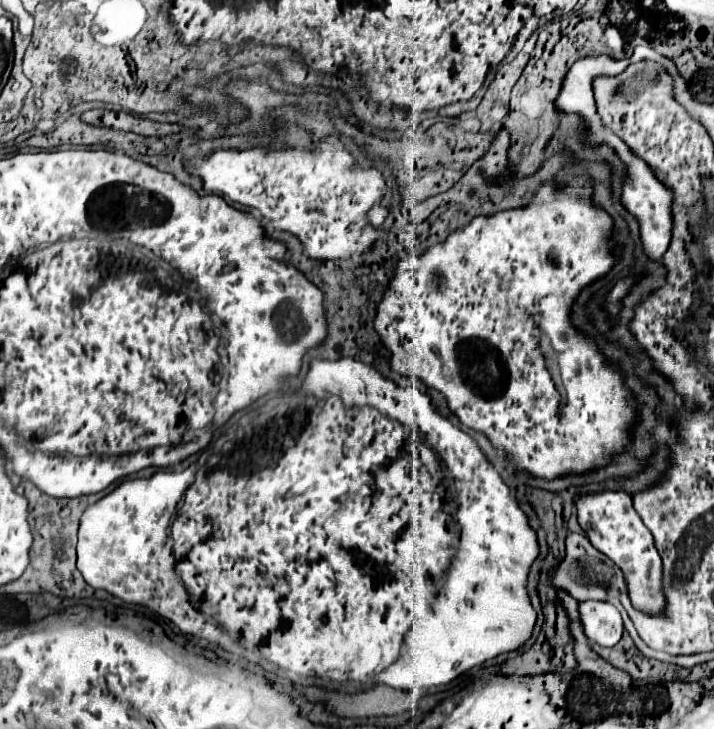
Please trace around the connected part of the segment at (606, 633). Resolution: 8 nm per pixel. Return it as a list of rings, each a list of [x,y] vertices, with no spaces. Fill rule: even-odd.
[[[585,600],[579,602],[579,620],[585,636],[599,646],[615,646],[623,634],[623,620],[619,610],[609,602]]]

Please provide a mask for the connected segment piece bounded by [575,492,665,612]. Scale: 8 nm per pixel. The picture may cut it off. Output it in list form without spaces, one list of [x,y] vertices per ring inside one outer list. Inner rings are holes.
[[[601,492],[601,494],[591,494],[591,496],[579,496],[575,500],[575,508],[577,508],[579,524],[587,532],[591,544],[599,548],[605,556],[609,556],[623,570],[633,606],[643,608],[643,612],[661,612],[665,604],[663,594],[661,594],[661,560],[659,560],[659,554],[655,552],[651,532],[647,532],[645,524],[639,520],[639,514],[633,508],[631,496],[625,492]]]

